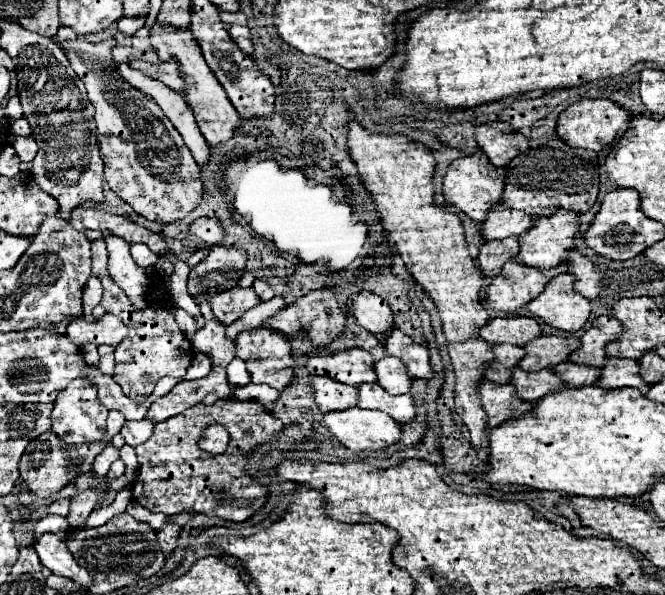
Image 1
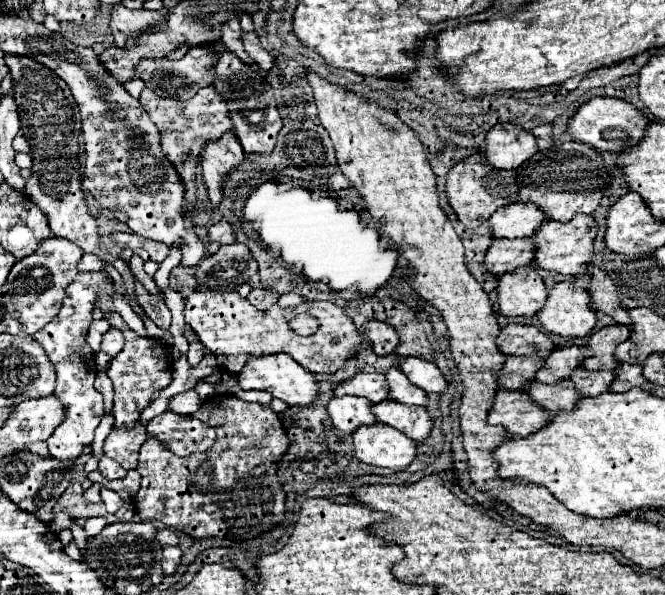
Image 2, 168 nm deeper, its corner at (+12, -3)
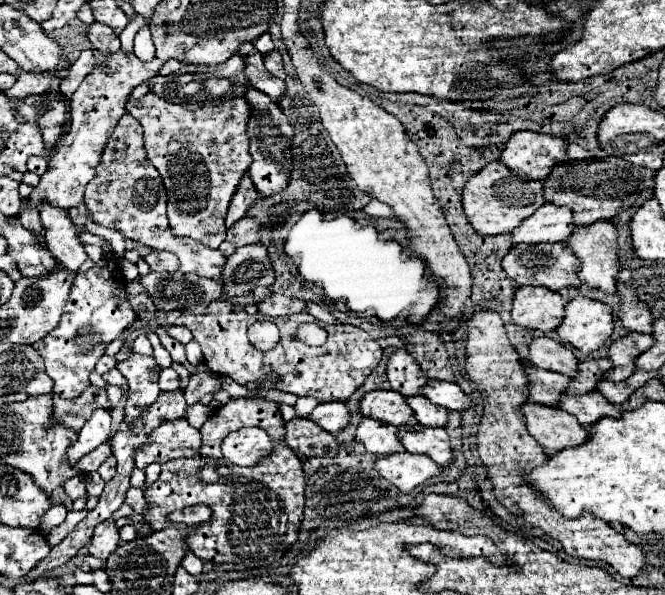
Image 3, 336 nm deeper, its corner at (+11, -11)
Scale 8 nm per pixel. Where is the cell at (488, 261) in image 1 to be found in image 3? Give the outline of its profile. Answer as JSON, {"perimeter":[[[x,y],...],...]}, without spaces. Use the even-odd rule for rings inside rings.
{"perimeter":[[[519,243],[503,259],[505,273],[519,287],[523,287],[523,285],[533,285],[533,287],[543,285],[543,287],[553,289],[553,291],[559,291],[563,287],[581,287],[583,283],[577,277],[577,267],[581,267],[581,263],[577,263],[577,257],[563,243],[535,243],[535,245]]]}

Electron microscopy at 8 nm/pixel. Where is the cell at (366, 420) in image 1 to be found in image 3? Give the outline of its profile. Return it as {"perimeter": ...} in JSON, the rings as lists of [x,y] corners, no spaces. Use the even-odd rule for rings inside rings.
{"perimeter":[[[395,453],[389,457],[379,457],[375,469],[381,477],[389,479],[401,493],[411,493],[415,487],[441,473],[441,467],[433,463],[427,455]]]}

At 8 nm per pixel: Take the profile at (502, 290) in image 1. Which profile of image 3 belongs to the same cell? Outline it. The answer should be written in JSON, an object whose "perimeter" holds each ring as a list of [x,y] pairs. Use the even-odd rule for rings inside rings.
{"perimeter":[[[519,287],[515,291],[511,317],[515,325],[547,333],[561,325],[565,305],[565,297],[545,287]]]}

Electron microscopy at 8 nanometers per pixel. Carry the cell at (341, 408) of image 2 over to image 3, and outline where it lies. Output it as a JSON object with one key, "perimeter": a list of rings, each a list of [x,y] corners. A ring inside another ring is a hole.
{"perimeter":[[[363,417],[355,439],[361,441],[365,449],[375,455],[393,455],[405,451],[401,439],[397,439],[397,427],[369,417]]]}

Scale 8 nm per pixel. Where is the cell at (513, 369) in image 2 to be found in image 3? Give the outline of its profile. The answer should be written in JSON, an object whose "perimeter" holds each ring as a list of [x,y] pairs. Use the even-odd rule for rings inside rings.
{"perimeter":[[[531,367],[529,369],[529,401],[559,407],[561,395],[567,391],[569,383],[571,383],[571,377],[565,377],[555,371]]]}

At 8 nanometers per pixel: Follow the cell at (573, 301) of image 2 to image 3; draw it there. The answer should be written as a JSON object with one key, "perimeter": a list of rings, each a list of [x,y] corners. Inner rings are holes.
{"perimeter":[[[577,297],[565,307],[559,337],[583,353],[601,349],[613,333],[613,309],[601,301]]]}

